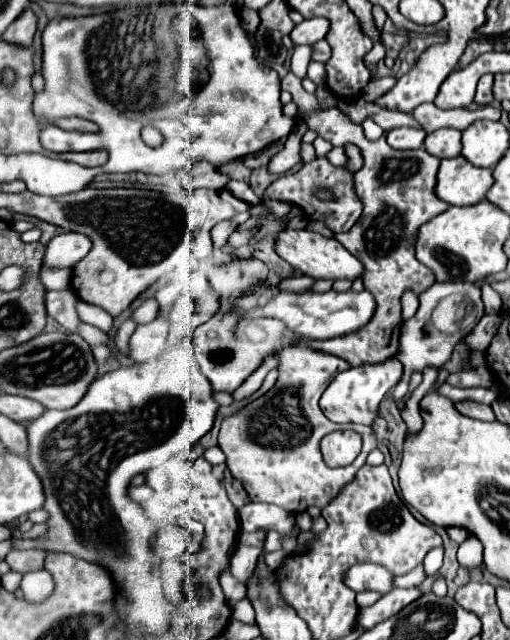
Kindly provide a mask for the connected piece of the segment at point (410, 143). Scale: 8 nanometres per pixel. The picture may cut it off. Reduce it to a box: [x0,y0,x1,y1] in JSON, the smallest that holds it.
[387,127,425,149]

